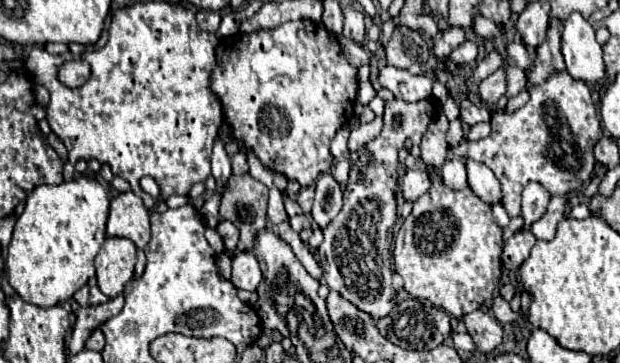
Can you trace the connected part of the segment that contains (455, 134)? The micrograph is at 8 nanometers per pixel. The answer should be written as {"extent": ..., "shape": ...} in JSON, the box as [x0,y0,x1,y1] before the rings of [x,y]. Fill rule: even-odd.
{"extent":[446,120,464,146],"shape":[[[452,120],[450,122],[450,128],[448,128],[448,134],[446,134],[446,142],[450,146],[458,146],[458,142],[462,140],[462,136],[464,136],[464,132],[462,132],[460,120]]]}

